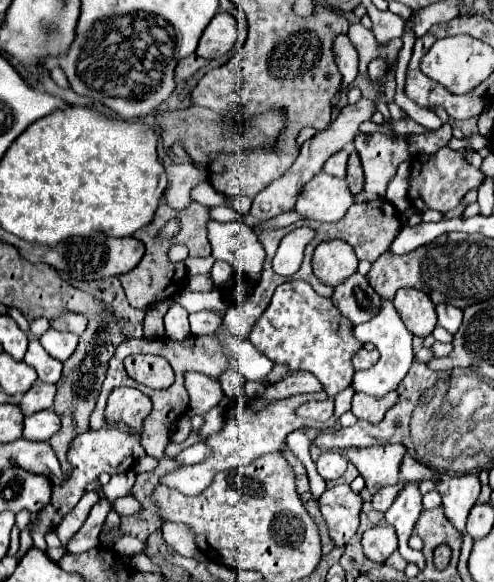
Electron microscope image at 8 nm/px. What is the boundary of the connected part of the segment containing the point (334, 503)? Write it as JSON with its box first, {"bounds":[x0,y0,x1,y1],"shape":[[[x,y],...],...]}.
{"bounds":[319,484,361,546],"shape":[[[347,484],[327,488],[319,500],[319,510],[329,526],[335,546],[343,546],[359,528],[361,496],[351,492]]]}

